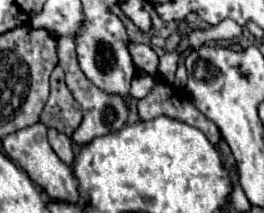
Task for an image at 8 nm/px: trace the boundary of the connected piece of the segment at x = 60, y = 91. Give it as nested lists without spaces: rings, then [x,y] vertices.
[[[54,67],[50,75],[50,97],[44,105],[40,121],[46,127],[54,127],[60,133],[66,133],[68,137],[78,129],[82,121],[82,107],[68,91],[64,83],[64,71],[60,67]]]

